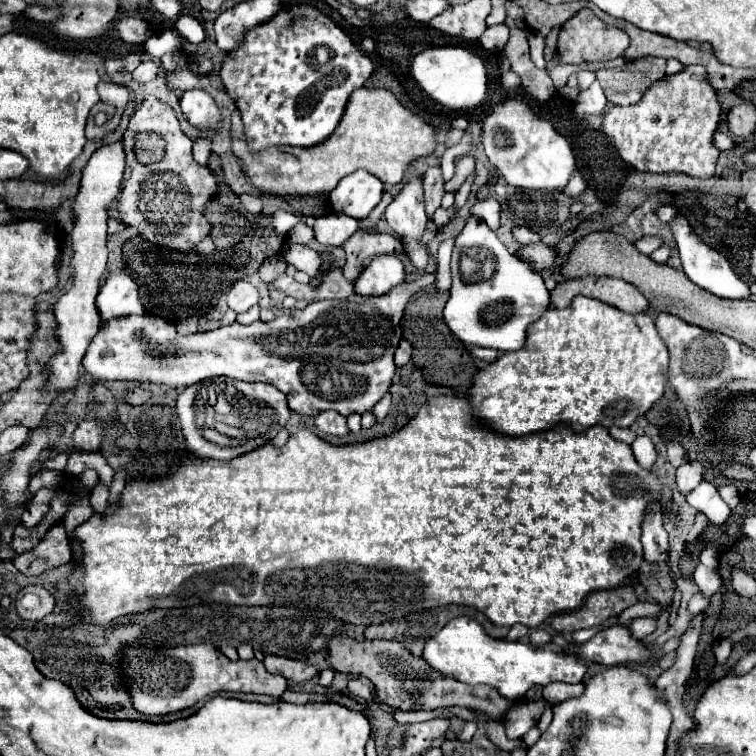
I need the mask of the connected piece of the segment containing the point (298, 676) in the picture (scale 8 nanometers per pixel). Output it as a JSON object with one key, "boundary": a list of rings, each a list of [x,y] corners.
{"boundary":[[[266,655],[264,667],[270,673],[278,673],[278,675],[286,677],[286,681],[290,681],[290,683],[302,683],[320,673],[320,669],[314,665],[308,665],[308,663],[302,663],[296,659],[288,659],[288,657],[278,657],[278,655]]]}

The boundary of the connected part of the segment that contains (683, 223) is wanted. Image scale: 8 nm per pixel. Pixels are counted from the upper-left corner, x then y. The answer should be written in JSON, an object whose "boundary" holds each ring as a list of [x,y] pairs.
{"boundary":[[[684,217],[676,219],[674,225],[672,225],[672,233],[674,233],[674,239],[676,239],[676,245],[678,245],[678,253],[680,253],[680,259],[682,259],[682,267],[684,267],[684,273],[688,275],[688,279],[692,283],[696,283],[698,287],[718,295],[718,297],[724,297],[724,299],[748,299],[750,297],[750,289],[748,289],[748,283],[744,279],[740,279],[734,269],[730,267],[728,259],[724,255],[720,255],[718,251],[714,251],[712,247],[708,247],[704,241],[700,241],[688,221]]]}

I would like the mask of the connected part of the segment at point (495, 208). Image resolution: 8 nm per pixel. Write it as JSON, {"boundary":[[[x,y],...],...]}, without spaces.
{"boundary":[[[486,199],[486,201],[476,201],[472,205],[474,213],[480,213],[480,217],[486,219],[486,223],[496,231],[500,227],[500,203],[494,199]]]}

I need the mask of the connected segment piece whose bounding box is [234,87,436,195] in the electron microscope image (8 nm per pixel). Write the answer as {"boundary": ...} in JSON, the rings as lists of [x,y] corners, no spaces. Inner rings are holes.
{"boundary":[[[362,87],[352,93],[350,105],[346,107],[346,117],[342,117],[342,125],[338,125],[336,133],[322,145],[304,149],[304,163],[300,163],[288,147],[250,151],[244,139],[240,139],[234,153],[244,161],[250,181],[264,193],[326,195],[340,183],[342,177],[350,175],[354,169],[364,169],[388,185],[402,183],[408,165],[420,157],[432,155],[434,149],[434,131],[432,127],[426,127],[422,117],[414,115],[410,108],[406,109],[394,93],[386,89]],[[394,109],[400,109],[400,115]]]}

